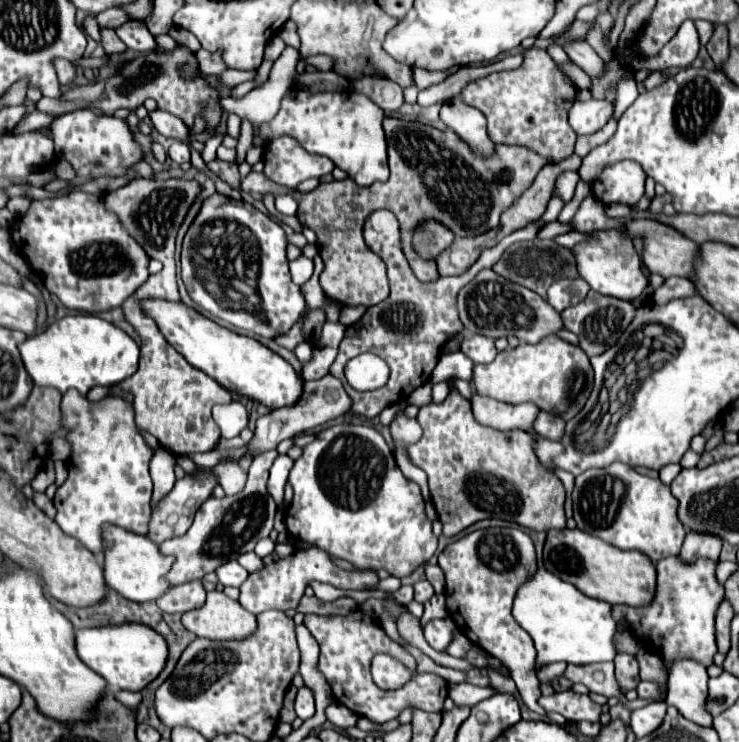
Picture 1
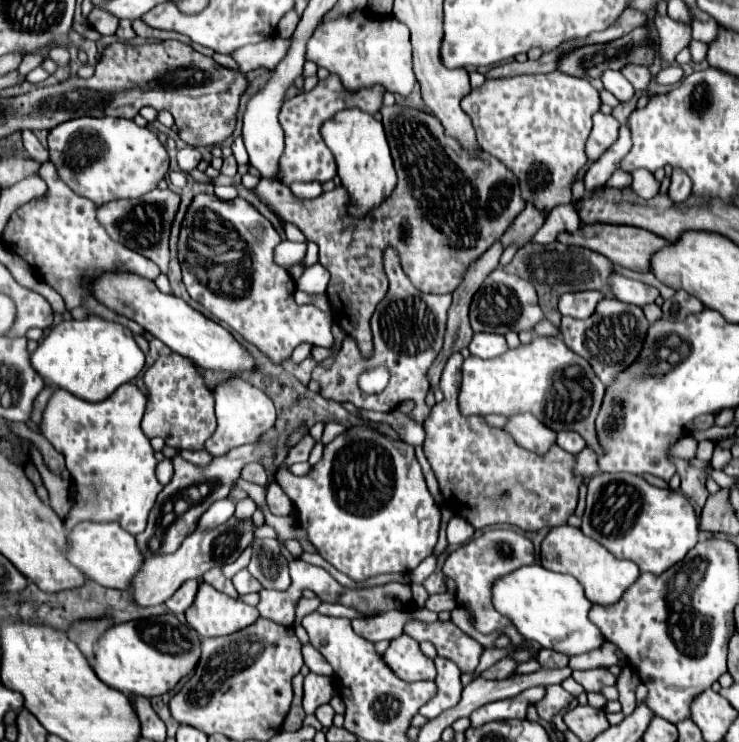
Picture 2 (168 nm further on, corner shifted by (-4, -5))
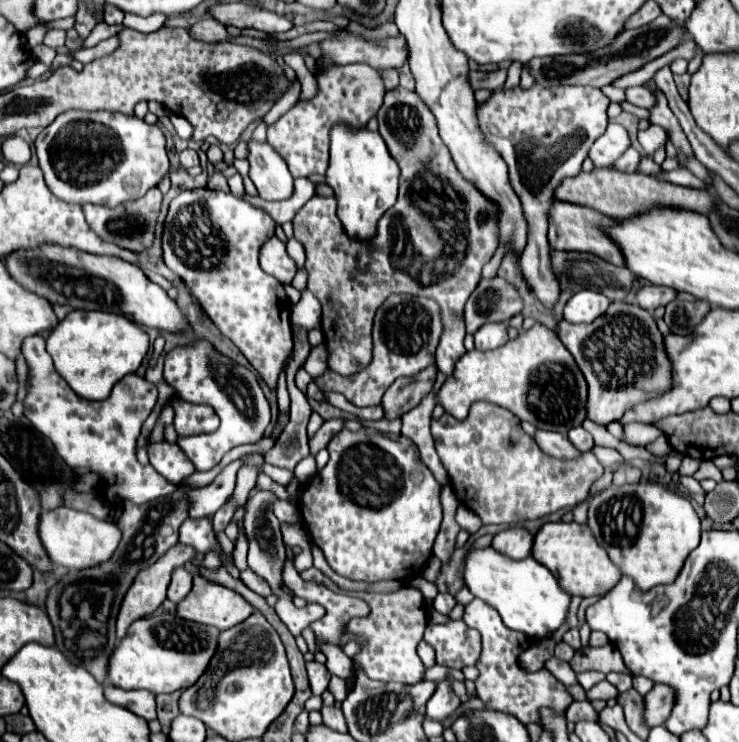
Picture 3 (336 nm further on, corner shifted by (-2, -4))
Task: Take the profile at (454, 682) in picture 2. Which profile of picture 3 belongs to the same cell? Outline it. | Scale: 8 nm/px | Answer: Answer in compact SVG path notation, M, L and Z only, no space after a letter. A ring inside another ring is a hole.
M442 680L442 682L438 682L438 688L436 688L434 696L428 700L426 714L428 714L430 720L442 722L442 720L446 720L448 716L452 716L458 706L460 706L460 700L458 700L458 696L452 692L450 682L448 682L448 680Z

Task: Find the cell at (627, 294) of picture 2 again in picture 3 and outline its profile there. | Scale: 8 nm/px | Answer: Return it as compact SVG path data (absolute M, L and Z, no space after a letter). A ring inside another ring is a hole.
M644 284L638 294L636 294L636 300L638 300L638 306L648 310L648 312L654 312L658 306L666 306L670 304L674 298L676 298L676 290L674 288L668 288L668 286L656 286L656 284Z

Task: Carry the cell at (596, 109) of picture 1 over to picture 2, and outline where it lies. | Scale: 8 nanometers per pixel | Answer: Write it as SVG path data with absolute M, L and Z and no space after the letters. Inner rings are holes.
M600 111L592 119L594 119L594 127L586 141L586 155L588 159L596 161L616 141L620 123L612 115L604 115Z

